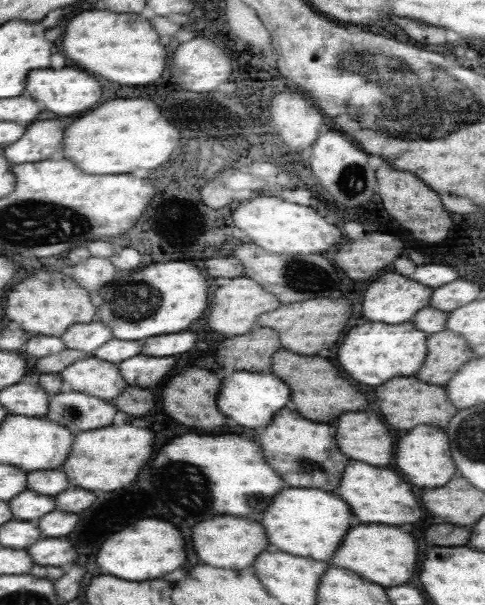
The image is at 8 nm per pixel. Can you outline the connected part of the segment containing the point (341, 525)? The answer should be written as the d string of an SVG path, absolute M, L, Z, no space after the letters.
M290 486L285 489L268 504L260 520L269 536L271 550L289 552L290 555L306 555L310 559L330 563L344 535L354 525L354 513L350 511L348 503L330 491Z

